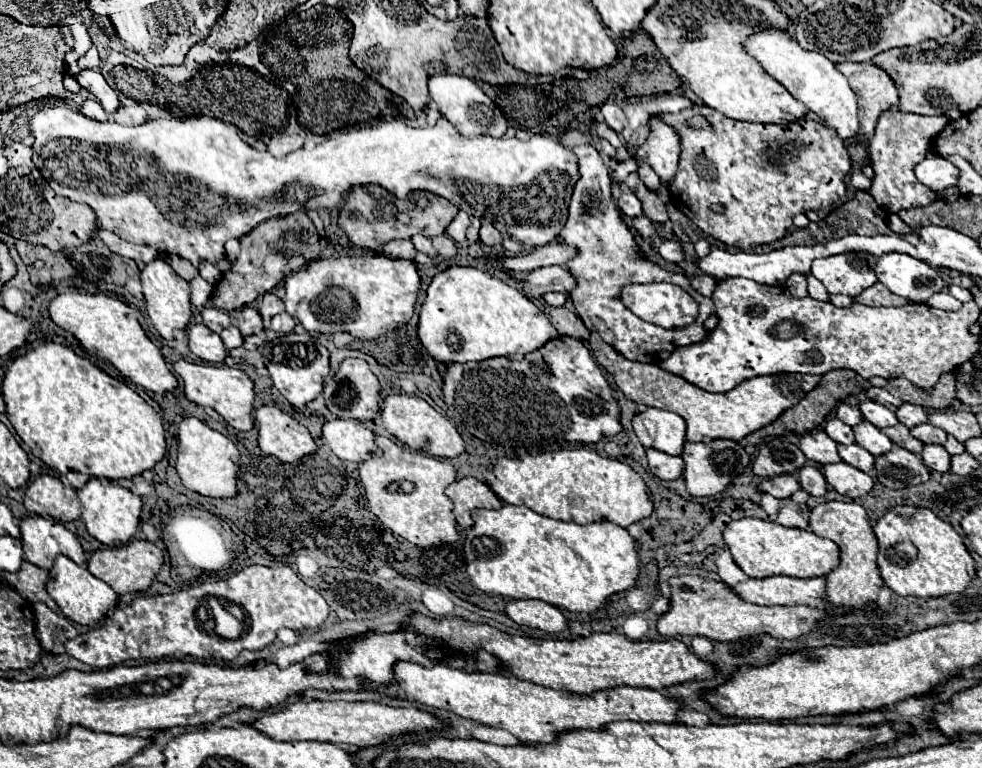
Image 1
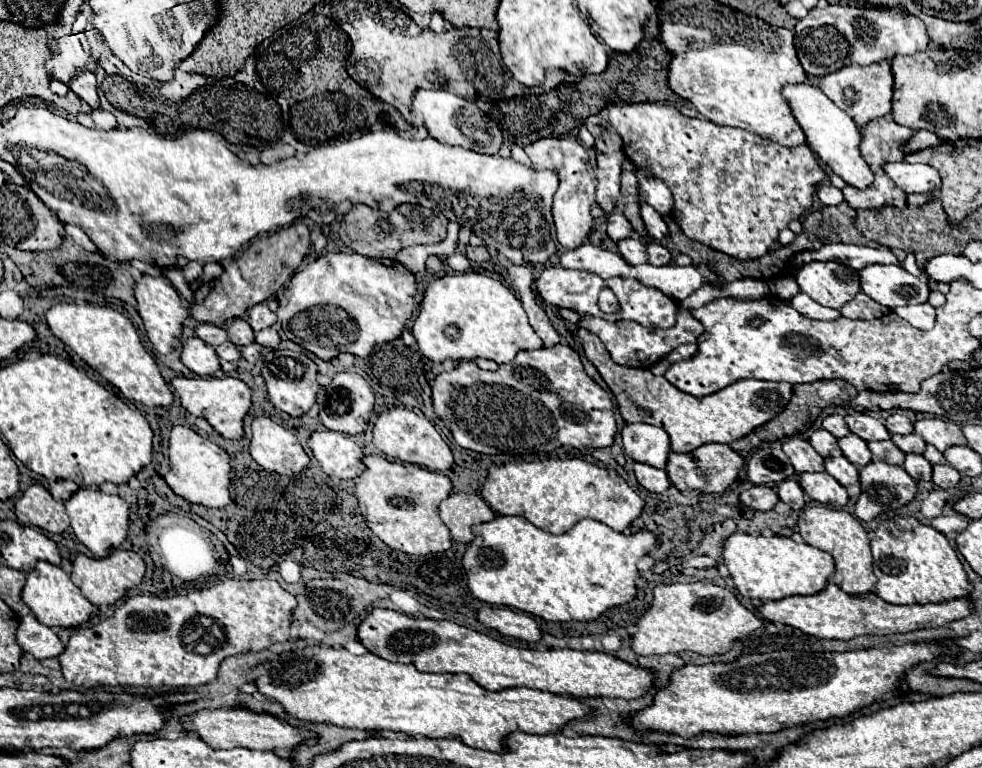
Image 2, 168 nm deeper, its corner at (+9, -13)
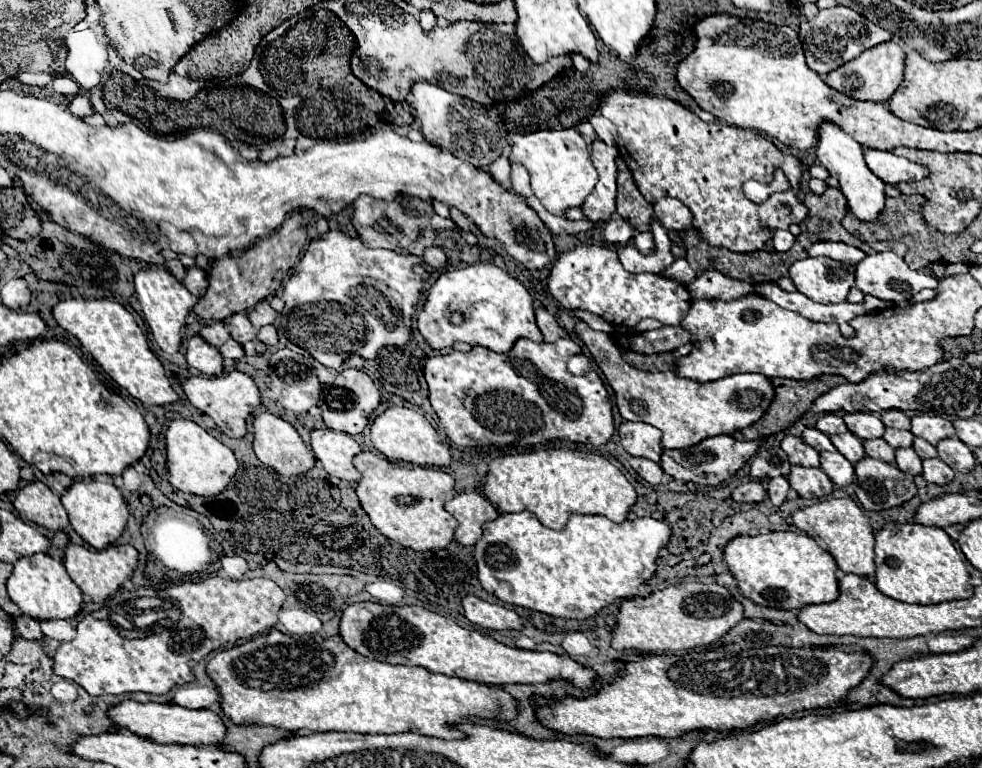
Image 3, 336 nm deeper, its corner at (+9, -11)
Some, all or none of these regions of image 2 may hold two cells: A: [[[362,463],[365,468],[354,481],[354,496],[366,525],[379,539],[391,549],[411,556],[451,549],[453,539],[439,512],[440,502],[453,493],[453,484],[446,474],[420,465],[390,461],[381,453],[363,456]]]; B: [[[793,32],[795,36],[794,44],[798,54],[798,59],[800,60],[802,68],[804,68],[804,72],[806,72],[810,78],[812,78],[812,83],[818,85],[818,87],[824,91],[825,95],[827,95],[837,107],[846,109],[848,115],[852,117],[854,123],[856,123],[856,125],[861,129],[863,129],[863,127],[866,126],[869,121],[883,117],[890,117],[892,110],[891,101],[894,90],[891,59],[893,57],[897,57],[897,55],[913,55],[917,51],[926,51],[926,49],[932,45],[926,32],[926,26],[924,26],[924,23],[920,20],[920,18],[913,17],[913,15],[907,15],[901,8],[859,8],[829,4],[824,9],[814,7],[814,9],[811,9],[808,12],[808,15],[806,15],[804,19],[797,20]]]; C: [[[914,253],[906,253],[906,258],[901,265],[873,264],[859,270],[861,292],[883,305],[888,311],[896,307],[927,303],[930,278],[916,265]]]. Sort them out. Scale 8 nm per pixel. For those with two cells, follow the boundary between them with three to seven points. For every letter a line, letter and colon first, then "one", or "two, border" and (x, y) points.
A: one
B: two, border (890, 62), (887, 59), (882, 59), (867, 65), (851, 63), (812, 79)
C: two, border (901, 265), (905, 270), (927, 283)

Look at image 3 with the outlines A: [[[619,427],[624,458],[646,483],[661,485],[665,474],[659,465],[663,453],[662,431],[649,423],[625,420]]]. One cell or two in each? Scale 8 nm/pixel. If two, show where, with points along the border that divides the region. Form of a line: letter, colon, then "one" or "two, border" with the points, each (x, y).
A: two, border (626, 454), (642, 456), (658, 463)

